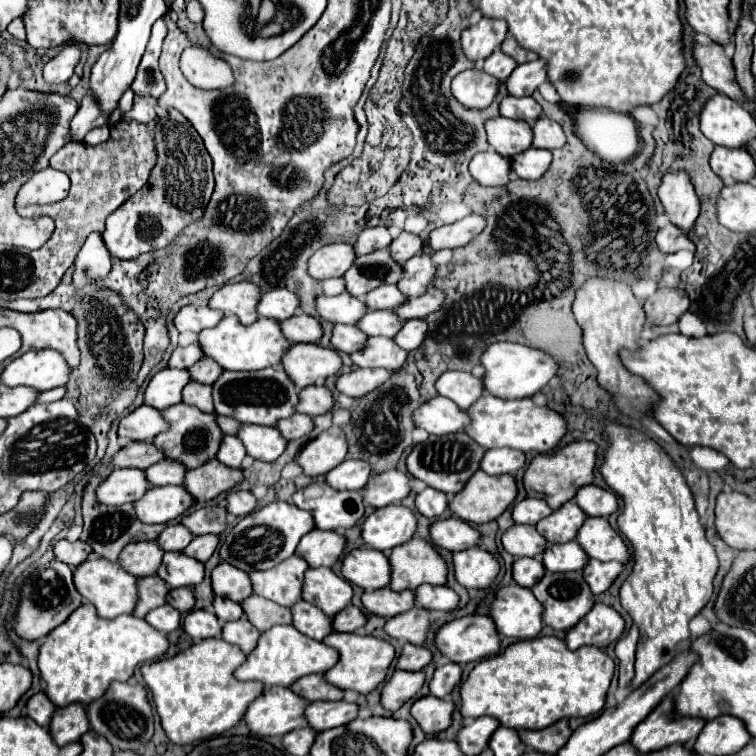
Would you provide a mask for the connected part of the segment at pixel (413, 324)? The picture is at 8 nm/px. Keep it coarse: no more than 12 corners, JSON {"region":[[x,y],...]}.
{"region":[[406,320],[394,342],[402,350],[416,350],[424,340],[424,320]]}

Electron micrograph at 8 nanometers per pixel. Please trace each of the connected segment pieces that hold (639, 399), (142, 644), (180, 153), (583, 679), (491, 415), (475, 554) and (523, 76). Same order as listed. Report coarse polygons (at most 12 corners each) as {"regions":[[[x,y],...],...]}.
{"regions":[[[590,278],[572,312],[598,384],[624,414],[650,414],[656,392],[630,374],[642,304],[624,280]],[[82,604],[40,646],[54,706],[90,704],[168,648]],[[176,108],[156,120],[148,186],[108,216],[120,260],[202,216],[212,158]],[[554,636],[478,662],[466,720],[540,730],[604,708],[614,660]],[[484,394],[464,432],[484,450],[556,448],[564,418]],[[480,546],[454,552],[454,576],[468,590],[488,588],[500,570]],[[544,60],[514,68],[506,80],[510,96],[522,98],[546,82]]]}

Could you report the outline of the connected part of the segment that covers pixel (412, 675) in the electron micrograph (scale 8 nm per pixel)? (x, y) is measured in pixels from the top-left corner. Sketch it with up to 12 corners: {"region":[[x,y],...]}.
{"region":[[396,670],[380,694],[394,712],[414,698],[424,672]]}

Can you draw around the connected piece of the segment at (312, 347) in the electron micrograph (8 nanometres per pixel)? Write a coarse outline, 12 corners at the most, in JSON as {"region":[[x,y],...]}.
{"region":[[290,344],[282,368],[296,388],[336,374],[336,350]]}

